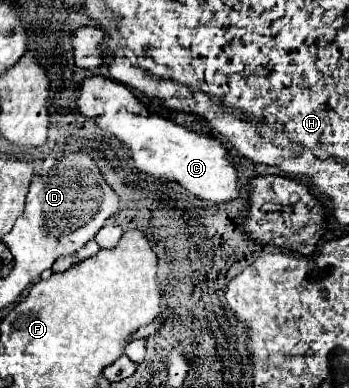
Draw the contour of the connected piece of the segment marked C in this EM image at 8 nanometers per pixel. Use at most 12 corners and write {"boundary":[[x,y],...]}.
{"boundary":[[157,115],[95,117],[137,171],[221,203],[239,195],[225,145]]}

